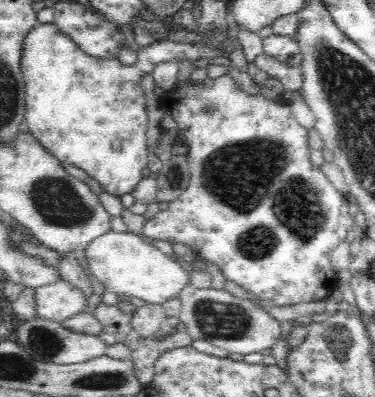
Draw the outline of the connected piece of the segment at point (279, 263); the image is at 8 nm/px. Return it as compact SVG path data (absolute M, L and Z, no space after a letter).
M205 73L202 75L202 82L194 81L191 78L178 80L174 88L163 91L158 97L158 107L163 112L159 123L159 137L154 144L154 153L159 147L159 140L166 135L168 141L172 143L181 143L185 146L185 162L189 167L190 180L188 188L172 202L168 203L166 210L159 211L152 219L147 220L144 225L144 236L155 240L160 240L172 245L182 245L190 248L197 261L204 261L219 268L220 272L227 281L234 282L243 288L248 294L252 295L254 301L250 300L252 305L263 309L261 302L268 302L272 306L288 306L288 304L300 304L314 301L325 301L334 290L337 278L337 272L331 266L331 253L336 246L338 247L338 238L336 238L336 226L340 218L340 204L342 204L342 194L328 180L320 167L310 161L307 128L300 126L292 116L289 103L284 99L266 99L263 95L246 95L236 80L230 74L225 74L212 78Z

